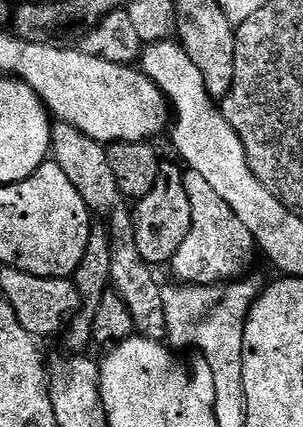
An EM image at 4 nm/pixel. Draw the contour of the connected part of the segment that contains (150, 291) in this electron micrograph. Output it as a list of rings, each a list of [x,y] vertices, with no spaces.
[[[61,123],[52,124],[51,158],[70,177],[74,189],[82,193],[82,201],[86,201],[93,216],[100,215],[110,228],[112,249],[110,259],[111,286],[116,294],[126,301],[126,309],[130,309],[130,317],[134,317],[136,335],[157,341],[167,340],[168,326],[164,312],[164,287],[156,280],[153,268],[138,253],[136,240],[136,220],[129,204],[126,202],[122,189],[114,177],[114,169],[110,169],[110,157],[107,146],[82,133],[82,129],[74,129],[74,125]]]

